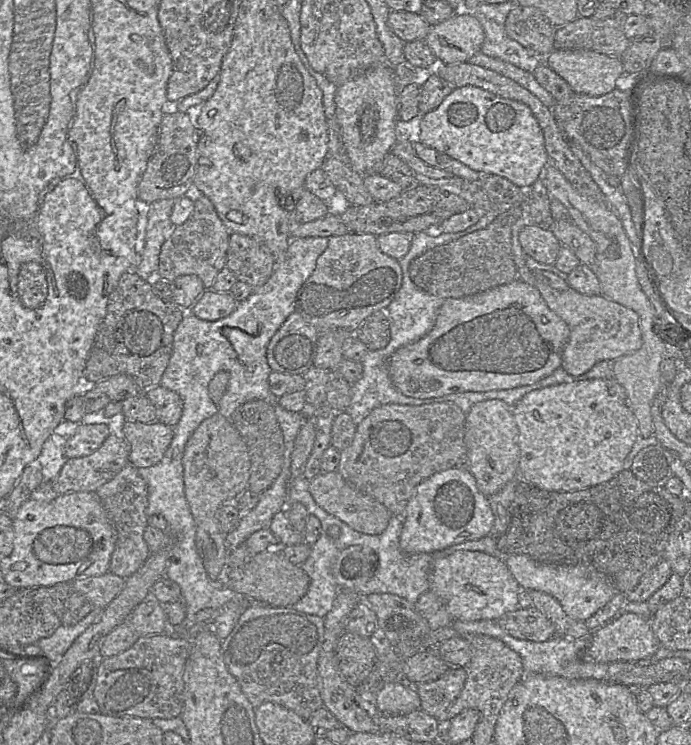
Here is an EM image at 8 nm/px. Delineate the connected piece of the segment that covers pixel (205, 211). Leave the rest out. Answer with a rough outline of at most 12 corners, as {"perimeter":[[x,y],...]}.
{"perimeter":[[202,195],[162,245],[160,278],[211,289],[229,236]]}

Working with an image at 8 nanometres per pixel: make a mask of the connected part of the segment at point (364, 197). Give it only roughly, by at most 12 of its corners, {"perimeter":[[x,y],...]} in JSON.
{"perimeter":[[327,155],[320,168],[350,205],[375,202],[364,176]]}

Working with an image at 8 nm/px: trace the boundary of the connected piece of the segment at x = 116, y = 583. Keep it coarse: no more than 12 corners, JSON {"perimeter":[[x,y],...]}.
{"perimeter":[[107,572],[72,582],[94,609],[105,609],[125,578]]}

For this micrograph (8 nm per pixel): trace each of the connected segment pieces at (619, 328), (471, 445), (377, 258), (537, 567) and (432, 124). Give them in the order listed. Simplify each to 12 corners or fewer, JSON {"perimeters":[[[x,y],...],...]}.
{"perimeters":[[[538,280],[569,326],[561,368],[582,375],[642,346],[639,316]],[[511,407],[466,415],[469,471],[487,498],[520,477]],[[375,235],[327,238],[295,312],[356,332],[401,287]],[[504,562],[522,589],[585,622],[620,593],[589,563]],[[456,88],[419,143],[528,192],[549,164],[525,104]]]}

